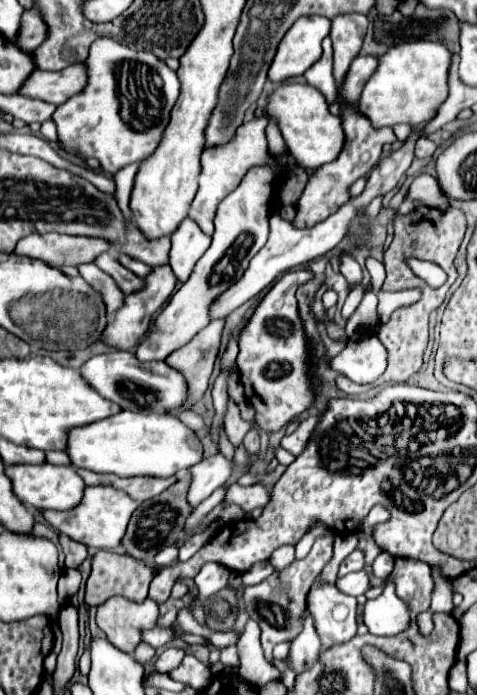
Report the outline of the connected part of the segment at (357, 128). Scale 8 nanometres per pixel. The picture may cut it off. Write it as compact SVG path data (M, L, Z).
M341 102L339 106L341 106L343 132L345 132L345 150L341 150L341 156L337 156L337 160L333 160L329 164L323 164L309 178L309 182L305 186L305 192L297 202L297 216L293 220L293 226L297 226L297 228L313 226L313 224L325 220L327 216L331 216L333 212L337 212L349 200L351 184L357 178L371 172L371 168L377 164L384 144L393 144L397 141L397 137L393 134L391 128L375 130L369 124L367 116L363 116L363 112L359 112L357 106L351 106L347 102Z

